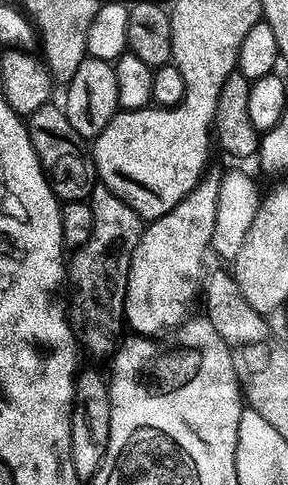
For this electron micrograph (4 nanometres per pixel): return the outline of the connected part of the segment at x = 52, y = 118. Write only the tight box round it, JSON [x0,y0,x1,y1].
[29,105,99,203]

